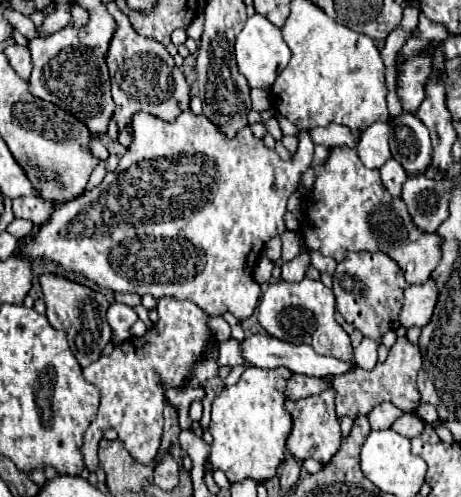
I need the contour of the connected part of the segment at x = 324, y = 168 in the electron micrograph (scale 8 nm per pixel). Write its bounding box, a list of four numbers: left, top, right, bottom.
[300,148,442,284]

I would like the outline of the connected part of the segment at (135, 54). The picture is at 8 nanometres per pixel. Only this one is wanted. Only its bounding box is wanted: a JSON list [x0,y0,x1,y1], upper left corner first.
[108,4,190,130]

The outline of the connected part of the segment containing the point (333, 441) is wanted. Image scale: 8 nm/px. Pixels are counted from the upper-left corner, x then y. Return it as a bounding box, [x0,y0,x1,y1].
[284,388,342,464]

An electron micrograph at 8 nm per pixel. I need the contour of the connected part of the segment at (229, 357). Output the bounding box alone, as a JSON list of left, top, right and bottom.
[216,338,244,366]

